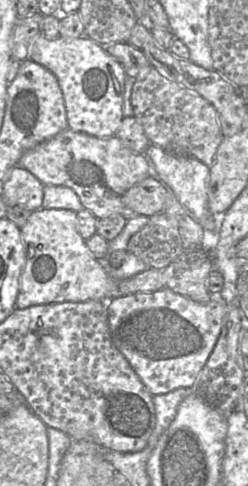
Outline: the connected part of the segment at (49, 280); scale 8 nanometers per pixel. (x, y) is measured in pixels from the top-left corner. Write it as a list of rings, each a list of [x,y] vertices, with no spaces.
[[[44,208],[35,210],[31,212],[20,231],[26,262],[20,277],[16,308],[24,309],[33,305],[66,301],[108,302],[116,297],[136,292],[154,292],[165,287],[163,270],[148,269],[120,281],[111,278],[86,247],[85,240],[77,231],[77,215],[72,210]]]

